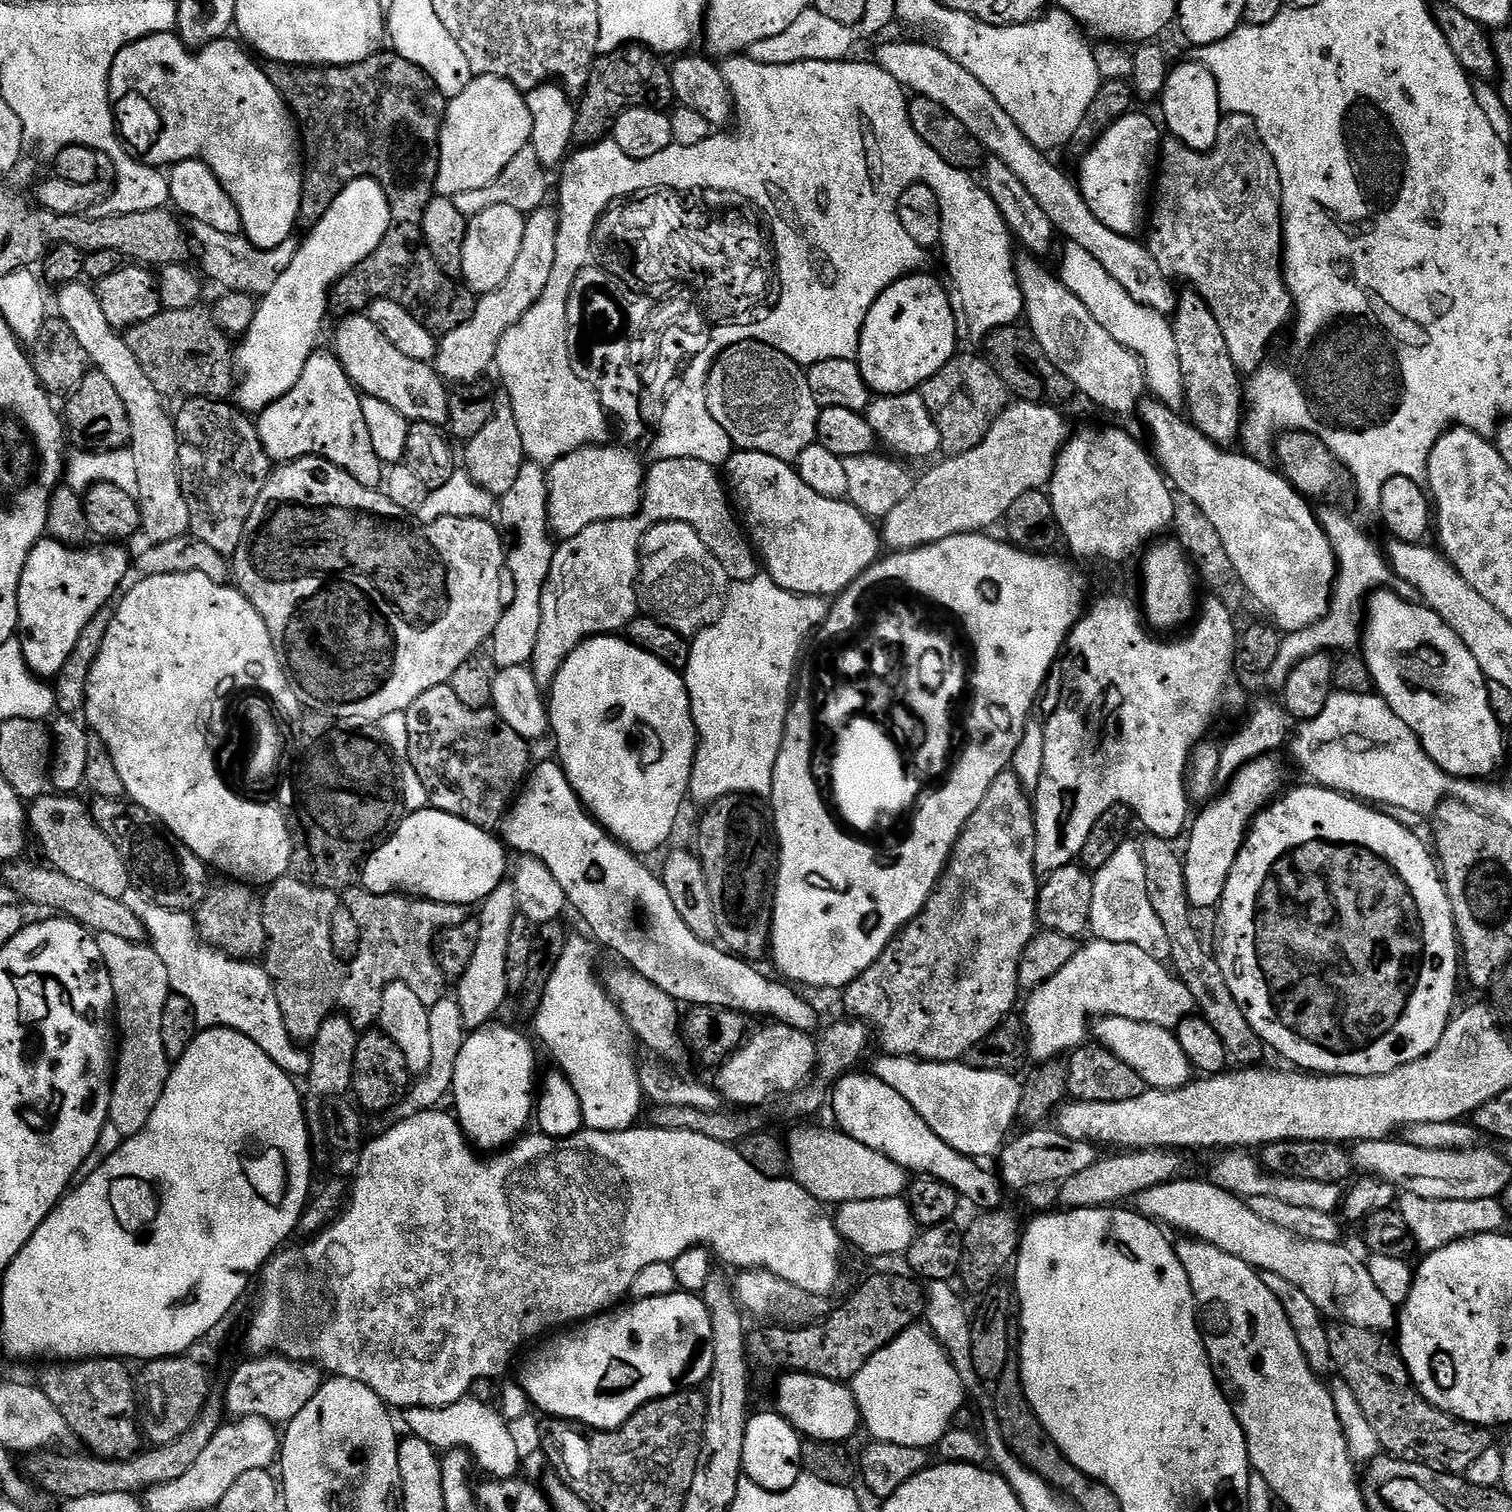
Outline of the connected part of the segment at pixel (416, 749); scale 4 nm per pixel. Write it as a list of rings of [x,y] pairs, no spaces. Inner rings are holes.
[[[451,683],[434,686],[434,690],[426,690],[422,698],[418,698],[409,706],[408,733],[410,734],[410,758],[423,784],[423,791],[428,792],[427,803],[438,811],[456,815],[468,823],[487,830],[495,829],[508,815],[529,771],[529,741],[523,740],[500,717],[496,709],[489,706],[482,709],[471,709],[458,698]]]

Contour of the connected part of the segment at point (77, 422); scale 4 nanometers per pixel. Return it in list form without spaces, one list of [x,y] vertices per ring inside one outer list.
[[[99,370],[89,371],[82,382],[67,397],[68,409],[63,409],[67,431],[77,440],[81,449],[90,452],[112,452],[116,448],[128,448],[131,438],[130,417],[121,395],[110,379]]]

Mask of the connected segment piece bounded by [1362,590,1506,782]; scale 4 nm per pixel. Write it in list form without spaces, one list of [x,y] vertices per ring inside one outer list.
[[[1377,590],[1372,593],[1366,604],[1366,625],[1364,639],[1362,641],[1362,655],[1364,661],[1370,666],[1370,674],[1376,683],[1375,691],[1383,696],[1384,701],[1388,703],[1394,710],[1394,714],[1398,714],[1398,718],[1402,718],[1404,722],[1420,739],[1420,744],[1430,754],[1433,762],[1454,778],[1459,778],[1465,782],[1476,782],[1479,776],[1488,776],[1484,778],[1492,778],[1496,771],[1504,764],[1504,732],[1505,725],[1498,722],[1498,718],[1492,709],[1490,694],[1488,693],[1489,679],[1480,669],[1478,658],[1468,649],[1468,643],[1449,626],[1448,621],[1443,616],[1423,603],[1415,604],[1412,600],[1403,600],[1398,593],[1392,592],[1396,590]]]

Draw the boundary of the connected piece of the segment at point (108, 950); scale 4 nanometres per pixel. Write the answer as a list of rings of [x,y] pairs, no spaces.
[[[99,934],[96,941],[110,970],[118,1013],[118,1063],[114,1068],[108,1119],[127,1138],[150,1122],[150,1114],[154,1114],[166,1090],[170,1059],[163,1046],[162,1016],[173,990],[162,958],[147,943],[126,942],[126,938],[117,938],[115,934]]]

